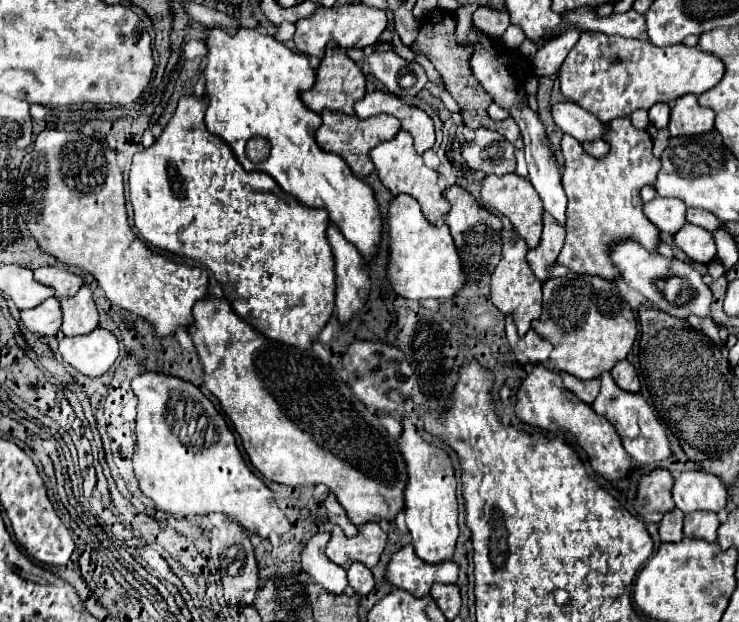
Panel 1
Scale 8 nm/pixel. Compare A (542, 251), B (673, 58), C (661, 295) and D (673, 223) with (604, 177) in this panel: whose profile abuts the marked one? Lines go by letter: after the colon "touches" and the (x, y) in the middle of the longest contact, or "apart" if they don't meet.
A: touches (563, 243)
B: touches (618, 118)
C: touches (624, 240)
D: touches (649, 219)

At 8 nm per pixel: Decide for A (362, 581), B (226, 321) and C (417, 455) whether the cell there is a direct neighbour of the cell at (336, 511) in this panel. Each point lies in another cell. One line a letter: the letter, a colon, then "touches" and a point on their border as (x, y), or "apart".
A: apart
B: touches (344, 509)
C: apart

